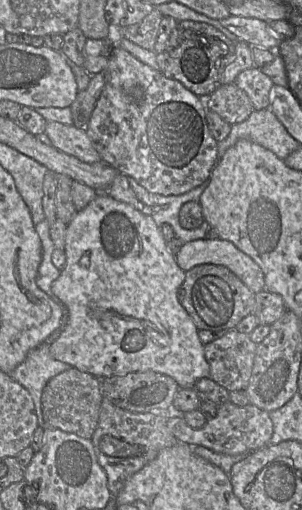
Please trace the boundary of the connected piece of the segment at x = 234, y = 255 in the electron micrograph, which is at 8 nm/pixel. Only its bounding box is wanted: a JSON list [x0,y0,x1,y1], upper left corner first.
[175,238,264,293]

